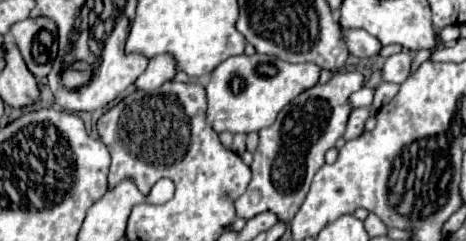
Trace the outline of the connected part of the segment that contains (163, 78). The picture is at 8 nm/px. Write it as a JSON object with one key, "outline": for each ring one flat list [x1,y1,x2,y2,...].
{"outline":[[159,54,155,58,151,58,147,70,137,78,137,88,151,92,155,88,159,88,161,84,165,84,167,80,173,80,173,76,177,74,175,70,175,58,171,58,171,54]]}

